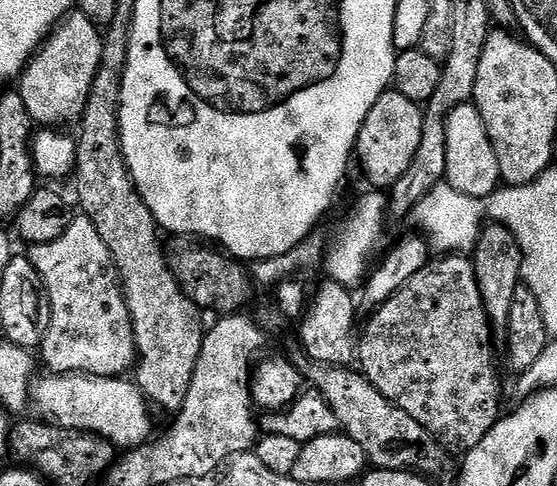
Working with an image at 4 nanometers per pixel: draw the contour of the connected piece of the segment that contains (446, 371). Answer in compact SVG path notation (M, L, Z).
M441 254L430 259L429 263L423 265L417 274L407 278L407 282L403 282L403 286L399 290L395 290L395 294L391 294L378 308L372 309L370 316L373 317L366 322L362 332L360 329L359 339L355 344L355 360L358 365L361 363L359 365L361 375L369 380L371 386L383 398L390 400L395 406L399 406L399 410L403 410L411 418L415 418L415 422L419 422L419 426L423 426L423 430L427 430L427 434L435 437L437 443L450 453L464 454L475 446L479 446L479 442L483 442L486 434L497 425L503 409L501 409L501 380L497 377L497 364L493 361L492 344L495 344L495 337L493 329L489 326L483 298L479 294L479 286L475 282L472 259L465 254Z

